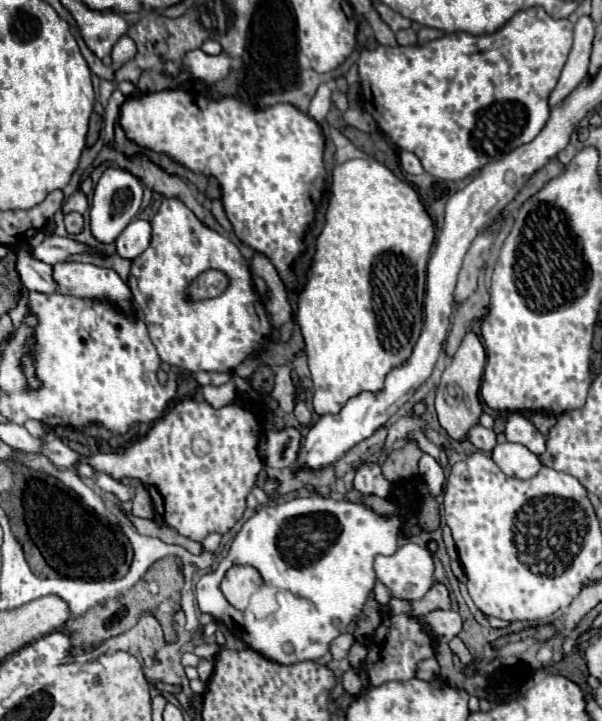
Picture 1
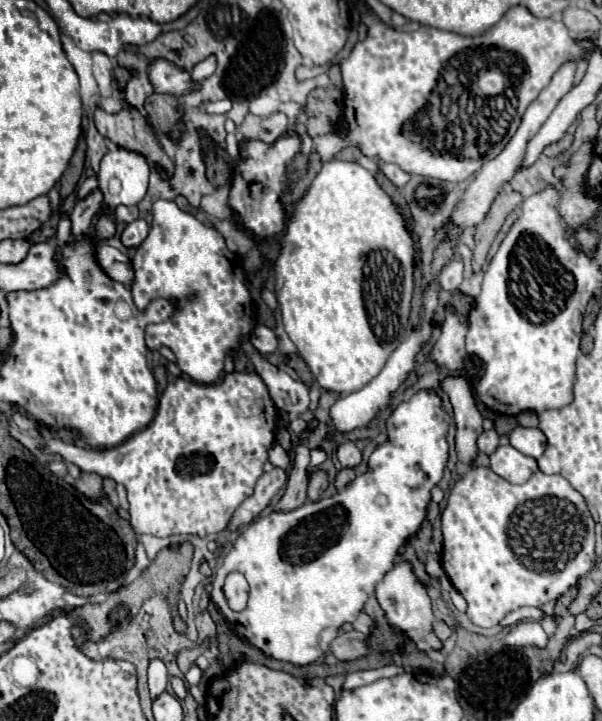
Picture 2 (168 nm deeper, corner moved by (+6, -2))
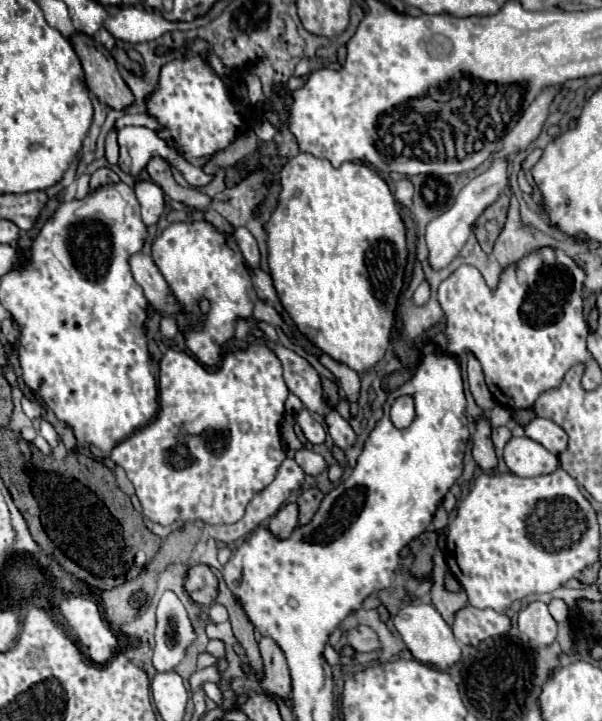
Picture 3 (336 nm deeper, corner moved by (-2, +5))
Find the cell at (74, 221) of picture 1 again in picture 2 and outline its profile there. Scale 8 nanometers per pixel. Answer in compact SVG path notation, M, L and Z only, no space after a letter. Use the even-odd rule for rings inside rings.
M88 196L88 198L80 200L74 206L74 210L70 214L70 222L72 222L72 230L70 232L72 232L72 238L78 238L78 236L88 232L90 220L92 220L94 212L98 210L98 206L100 206L100 200L96 196Z

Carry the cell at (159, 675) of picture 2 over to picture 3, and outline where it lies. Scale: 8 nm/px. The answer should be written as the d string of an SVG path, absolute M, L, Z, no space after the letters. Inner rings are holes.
M166 591L156 611L156 647L152 663L156 671L172 671L186 655L186 649L194 643L196 631L188 619L182 601L174 591Z

